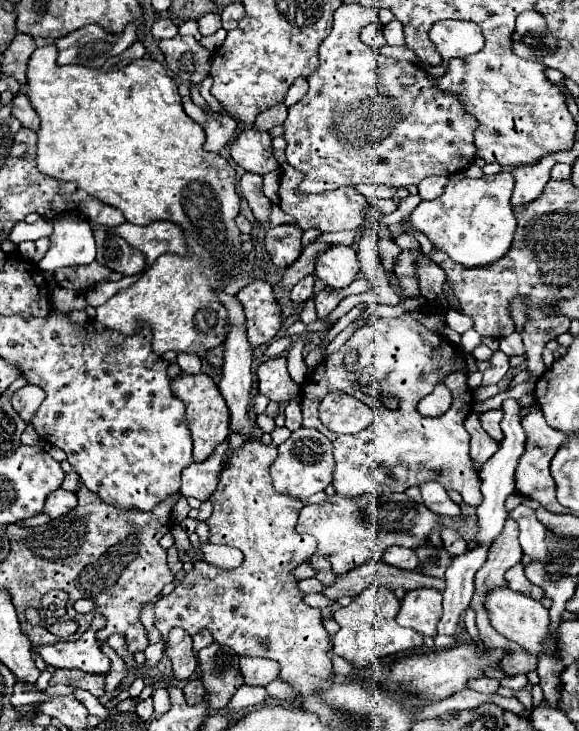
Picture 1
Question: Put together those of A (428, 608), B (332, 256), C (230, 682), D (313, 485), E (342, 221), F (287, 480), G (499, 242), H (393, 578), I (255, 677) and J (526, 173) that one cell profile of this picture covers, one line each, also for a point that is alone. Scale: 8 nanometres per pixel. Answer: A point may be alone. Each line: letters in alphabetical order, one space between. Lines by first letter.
A
B
C
D F
E
G
H
I
J

